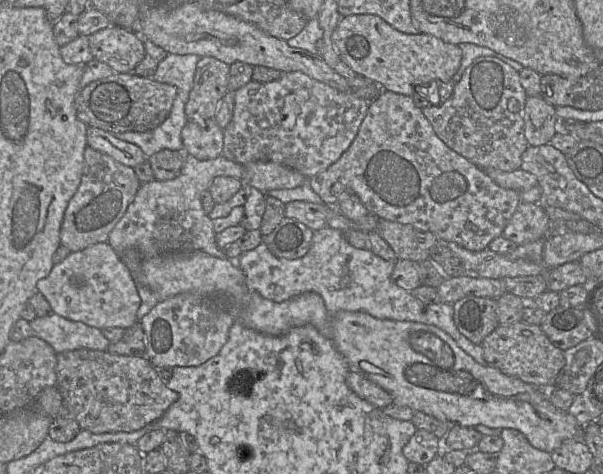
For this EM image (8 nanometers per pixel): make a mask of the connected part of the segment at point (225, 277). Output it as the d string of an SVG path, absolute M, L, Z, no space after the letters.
M135 249L118 253L138 286L149 288L163 301L180 293L198 295L225 295L235 303L235 317L260 333L280 336L294 327L312 325L330 339L345 358L349 370L357 372L374 382L392 397L393 403L423 412L452 427L475 427L484 425L502 430L511 428L521 432L532 446L551 453L564 441L581 438L580 426L568 411L557 409L548 397L548 388L537 387L509 376L490 365L477 363L461 349L446 332L431 324L414 321L378 319L364 312L340 311L334 315L327 310L322 297L314 292L305 292L284 302L273 302L249 289L243 271L228 257L217 258L204 252L172 253L143 258Z

